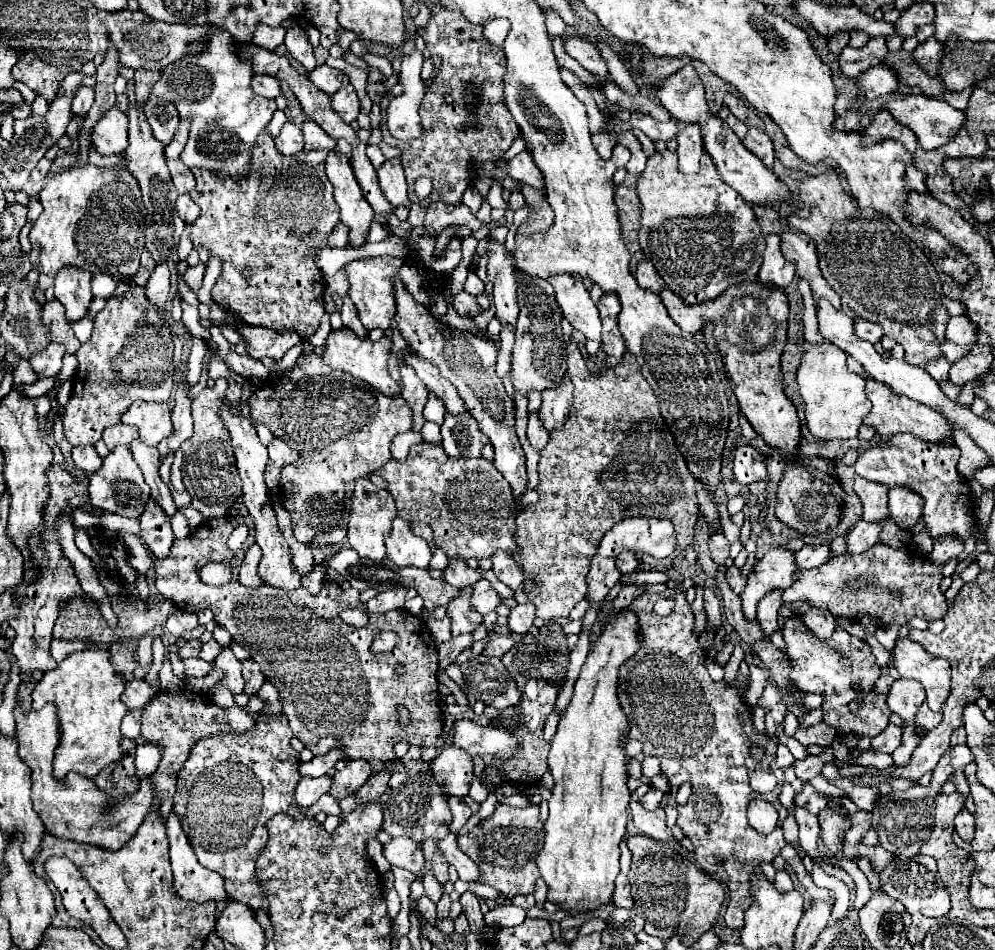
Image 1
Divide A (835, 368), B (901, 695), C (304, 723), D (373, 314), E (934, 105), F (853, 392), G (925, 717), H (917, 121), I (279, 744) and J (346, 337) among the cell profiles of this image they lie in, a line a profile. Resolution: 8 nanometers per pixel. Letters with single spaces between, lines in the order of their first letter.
A F
B
C
D
E H
G
I
J

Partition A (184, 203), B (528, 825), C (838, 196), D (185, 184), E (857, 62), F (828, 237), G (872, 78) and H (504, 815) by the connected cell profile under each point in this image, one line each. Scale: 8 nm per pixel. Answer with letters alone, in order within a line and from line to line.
A
B H
C F
D
E
G

